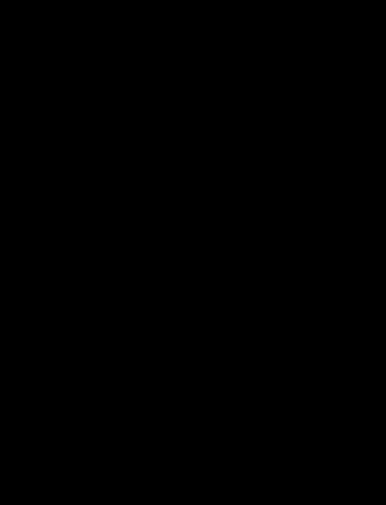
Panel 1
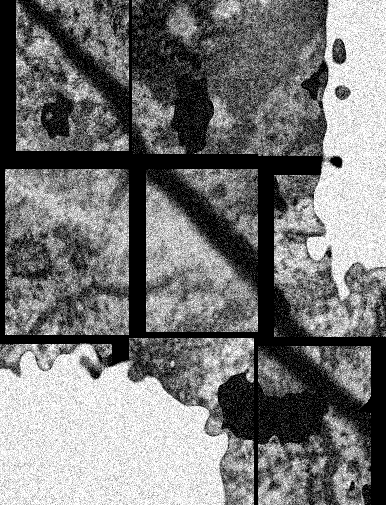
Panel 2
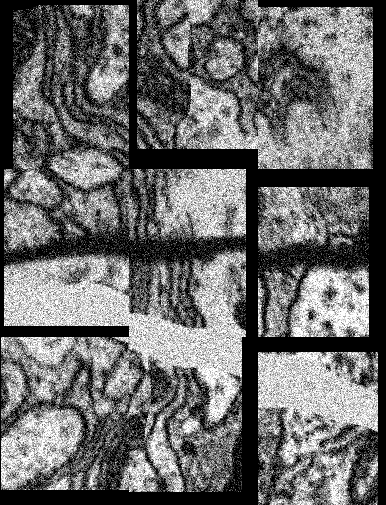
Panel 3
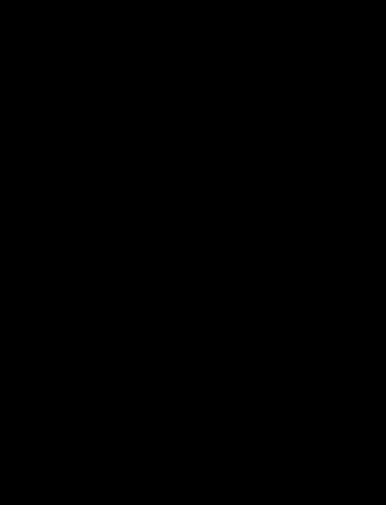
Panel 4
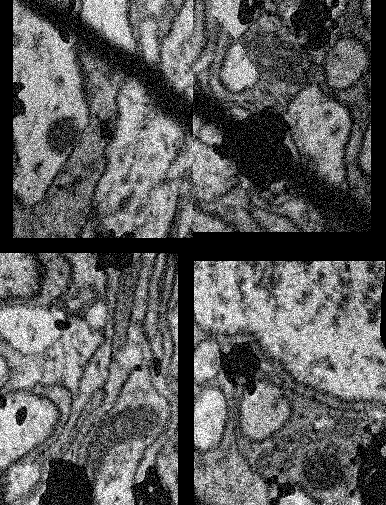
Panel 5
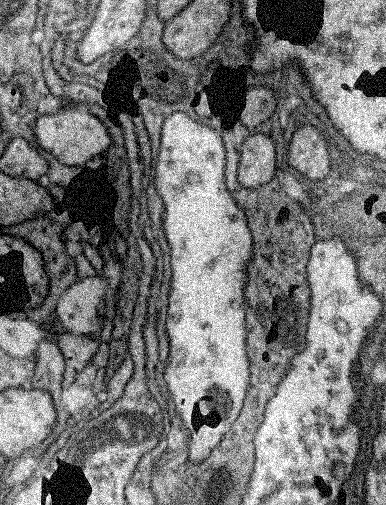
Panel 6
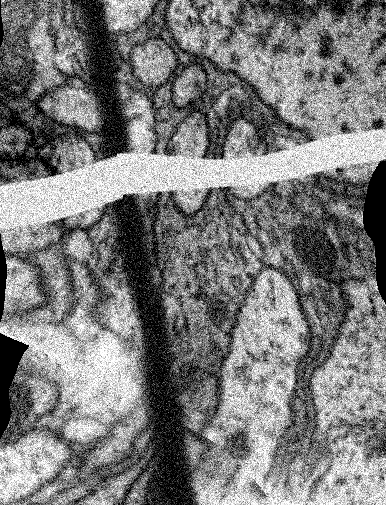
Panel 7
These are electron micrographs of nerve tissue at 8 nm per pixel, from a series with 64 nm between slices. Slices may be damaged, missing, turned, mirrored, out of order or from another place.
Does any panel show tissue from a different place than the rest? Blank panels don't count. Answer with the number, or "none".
2

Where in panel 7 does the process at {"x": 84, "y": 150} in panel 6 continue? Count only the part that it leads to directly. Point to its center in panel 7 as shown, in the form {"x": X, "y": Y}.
{"x": 86, "y": 111}

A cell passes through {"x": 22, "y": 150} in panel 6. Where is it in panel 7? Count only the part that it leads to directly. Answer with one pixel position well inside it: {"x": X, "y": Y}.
{"x": 73, "y": 158}

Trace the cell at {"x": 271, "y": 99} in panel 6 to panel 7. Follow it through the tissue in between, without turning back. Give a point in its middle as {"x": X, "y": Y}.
{"x": 192, "y": 82}

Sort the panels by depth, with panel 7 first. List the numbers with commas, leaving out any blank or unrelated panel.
7, 5, 3, 6

